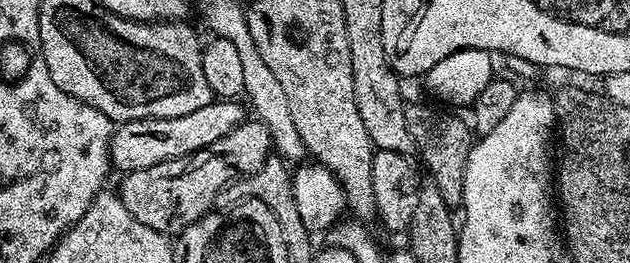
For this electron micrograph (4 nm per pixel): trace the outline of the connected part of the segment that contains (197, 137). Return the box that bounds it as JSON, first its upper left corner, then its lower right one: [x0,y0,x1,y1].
[110,99,248,174]

